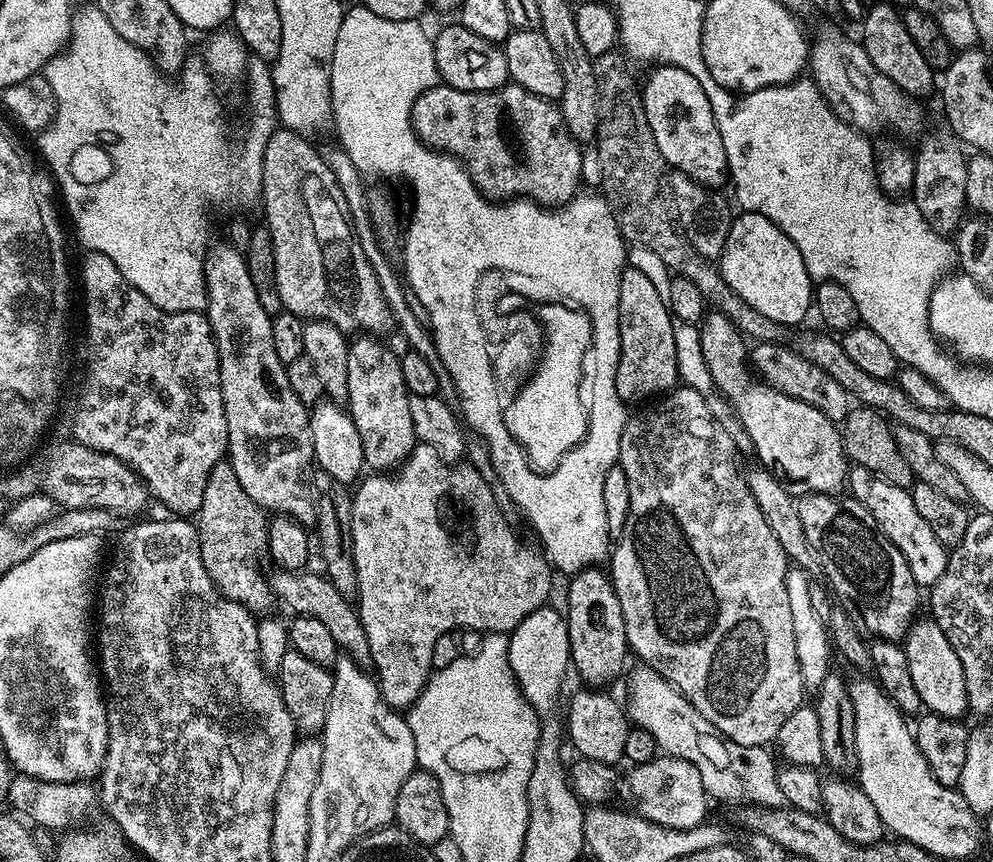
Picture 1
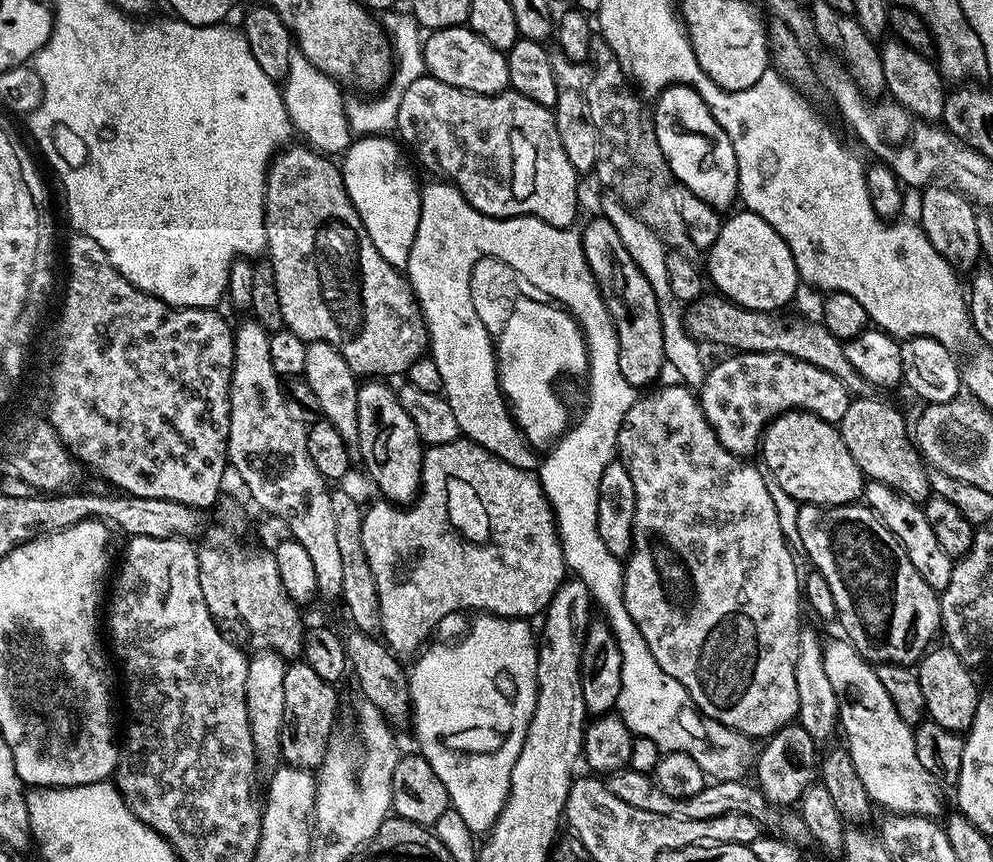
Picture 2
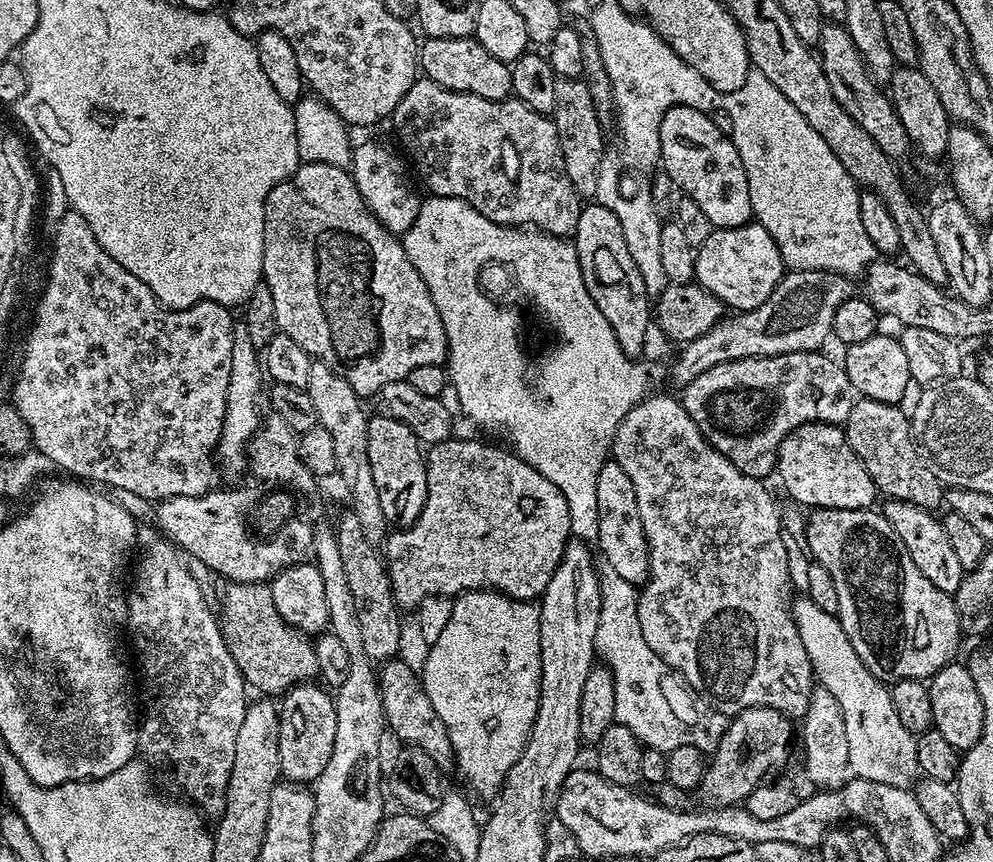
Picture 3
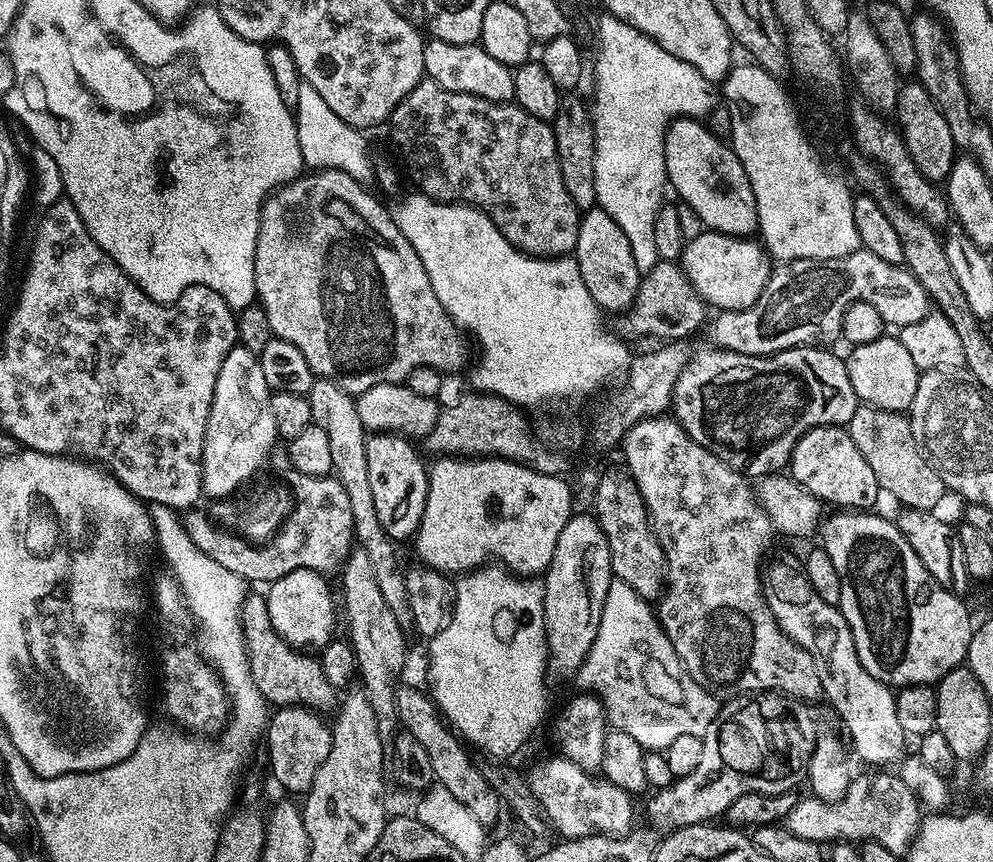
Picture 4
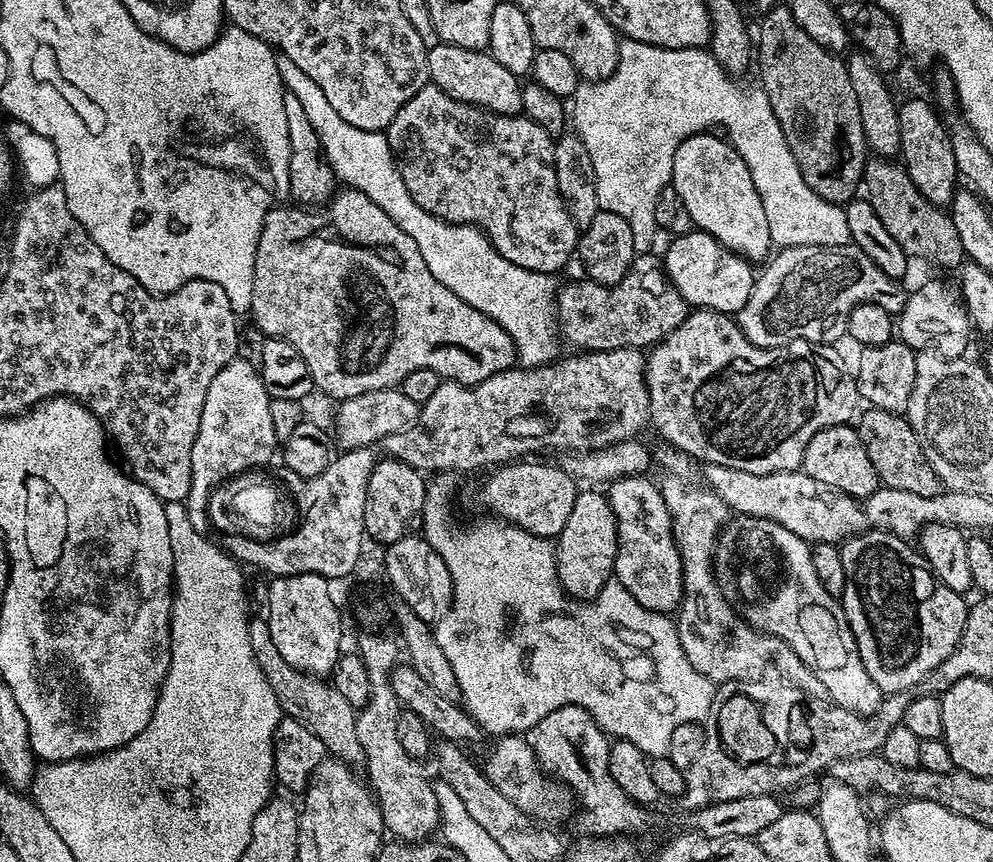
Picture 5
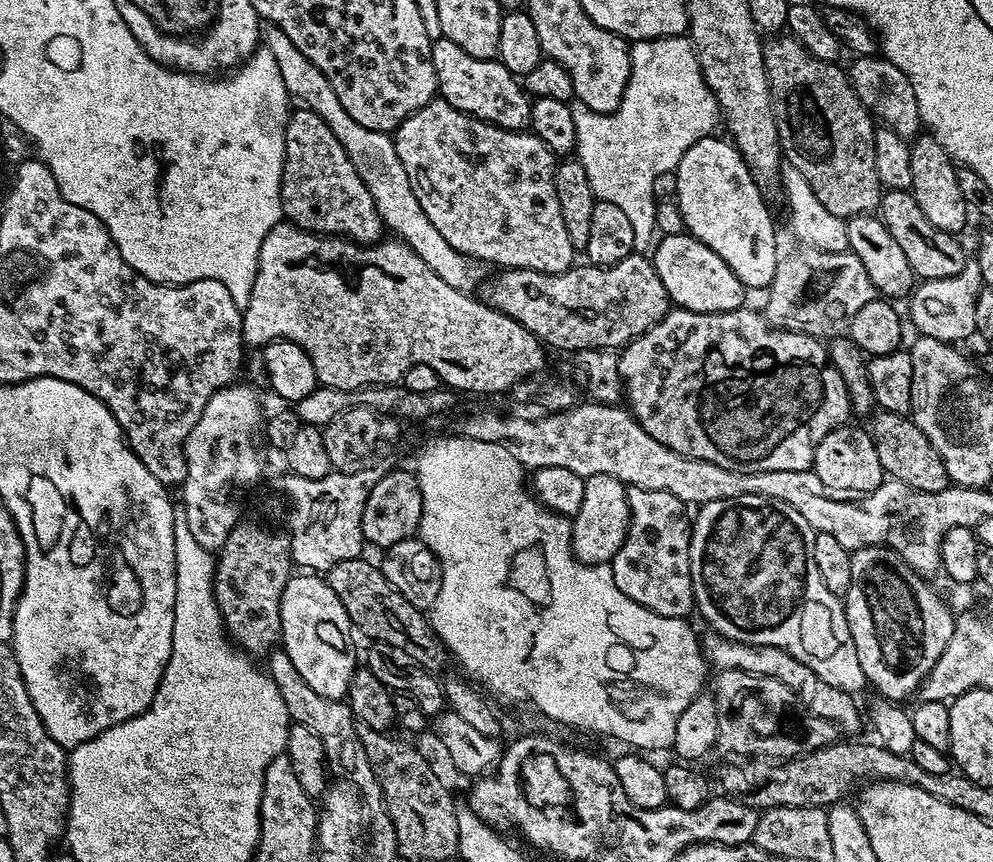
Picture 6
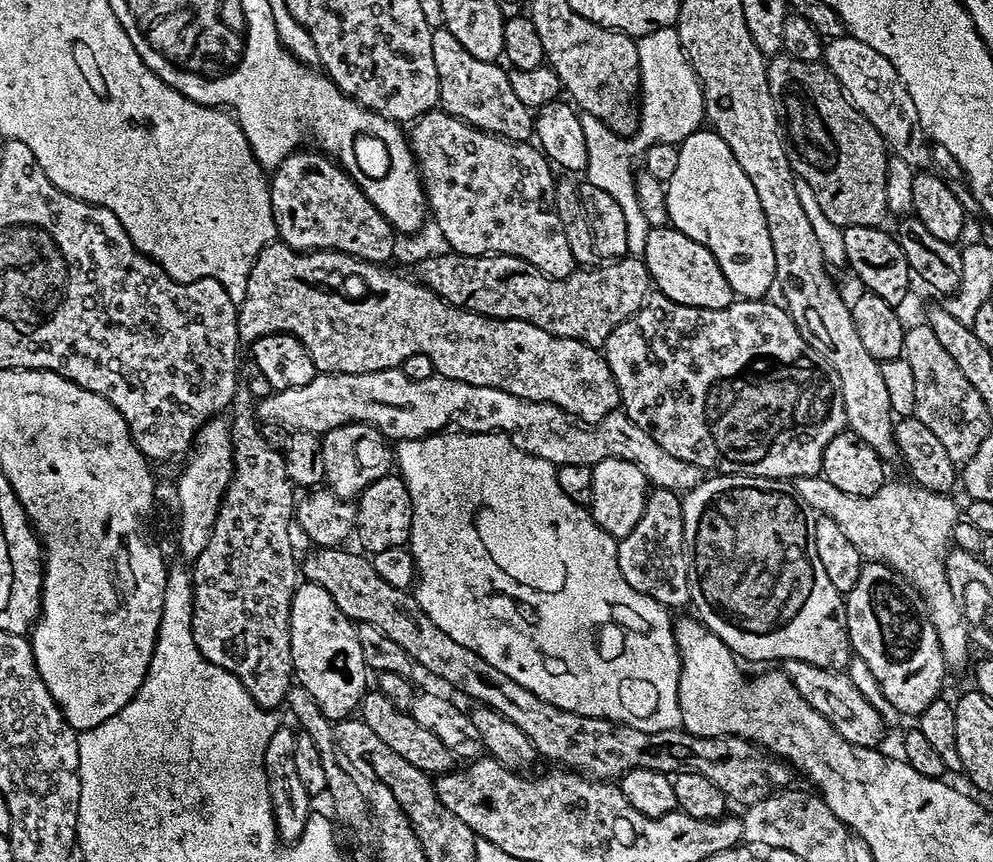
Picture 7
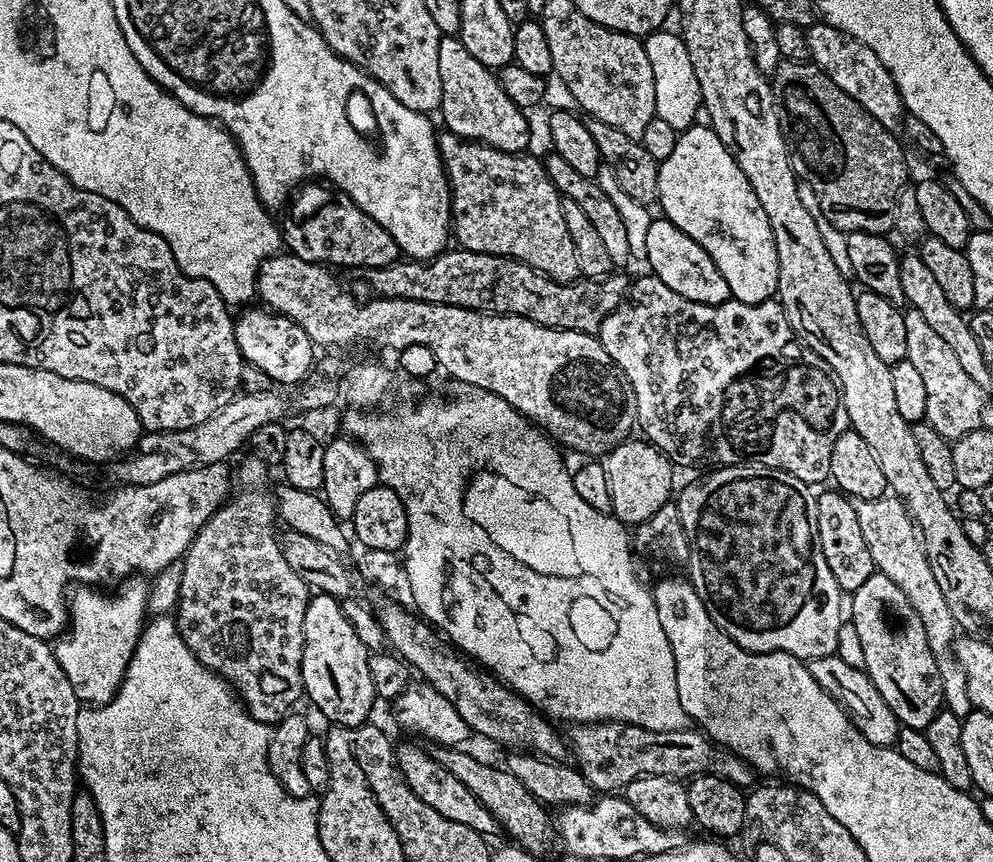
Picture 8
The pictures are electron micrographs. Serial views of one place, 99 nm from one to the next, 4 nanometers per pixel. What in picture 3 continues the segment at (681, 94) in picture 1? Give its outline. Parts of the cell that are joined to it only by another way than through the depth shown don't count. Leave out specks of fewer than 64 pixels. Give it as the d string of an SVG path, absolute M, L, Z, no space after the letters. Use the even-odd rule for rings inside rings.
M674 106L666 110L660 127L660 160L668 171L668 176L681 189L683 195L694 198L698 202L702 214L710 218L713 229L737 228L749 223L753 219L750 206L750 186L746 182L746 170L742 166L742 158L734 146L731 135L724 132L712 121L713 117L706 112L699 112L697 108L690 106Z

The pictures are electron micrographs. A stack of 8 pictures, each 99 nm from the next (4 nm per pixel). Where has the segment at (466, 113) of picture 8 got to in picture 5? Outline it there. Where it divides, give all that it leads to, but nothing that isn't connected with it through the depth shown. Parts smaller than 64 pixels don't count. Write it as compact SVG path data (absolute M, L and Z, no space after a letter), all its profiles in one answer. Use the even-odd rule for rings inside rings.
M443 42L428 49L428 79L458 102L497 112L500 116L514 116L522 106L522 84L506 66L501 66L487 51L463 48Z

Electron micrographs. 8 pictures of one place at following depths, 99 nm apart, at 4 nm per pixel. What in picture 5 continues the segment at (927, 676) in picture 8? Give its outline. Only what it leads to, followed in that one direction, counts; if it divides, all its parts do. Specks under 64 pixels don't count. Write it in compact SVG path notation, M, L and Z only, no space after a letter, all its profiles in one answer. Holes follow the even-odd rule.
M860 532L856 536L849 536L839 545L839 549L842 570L846 570L846 586L842 597L844 617L854 634L866 674L874 678L884 694L906 690L922 682L958 646L969 609L969 605L964 604L965 597L941 584L932 569L925 565L924 557L909 541L889 532Z

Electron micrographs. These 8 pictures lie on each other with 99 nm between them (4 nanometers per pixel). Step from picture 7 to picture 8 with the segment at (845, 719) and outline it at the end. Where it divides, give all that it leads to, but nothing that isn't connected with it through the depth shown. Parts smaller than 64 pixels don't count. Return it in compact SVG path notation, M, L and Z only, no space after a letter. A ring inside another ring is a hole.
M838 655L814 658L807 661L807 666L814 682L818 682L822 690L826 690L835 698L837 704L850 717L851 723L855 724L856 729L862 734L862 738L866 738L866 742L883 748L895 745L902 727L900 719L894 714L894 710L890 710L890 706L886 706L886 698L878 694L874 682L864 669L855 669Z

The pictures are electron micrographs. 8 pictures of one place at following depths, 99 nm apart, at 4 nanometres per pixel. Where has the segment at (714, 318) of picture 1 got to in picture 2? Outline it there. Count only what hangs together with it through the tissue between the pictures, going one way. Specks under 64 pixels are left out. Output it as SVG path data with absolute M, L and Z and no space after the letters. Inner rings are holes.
M797 410L774 417L764 430L762 456L763 452L763 467L771 483L795 502L825 506L854 504L864 495L866 477L858 462L850 458L839 427L818 418L813 412Z

